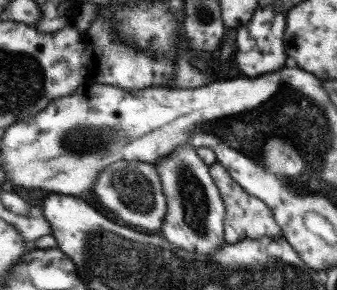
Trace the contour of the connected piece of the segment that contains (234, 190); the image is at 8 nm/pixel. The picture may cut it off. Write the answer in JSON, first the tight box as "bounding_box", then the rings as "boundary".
{"bounding_box":[211,161,284,243],"boundary":[[[219,161],[211,165],[211,174],[219,184],[219,190],[227,207],[225,229],[227,243],[240,243],[245,239],[260,239],[261,237],[283,237],[284,232],[276,221],[275,212],[259,197],[250,195],[231,175]]]}

